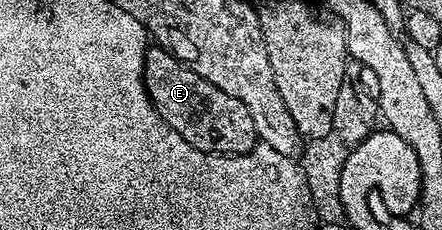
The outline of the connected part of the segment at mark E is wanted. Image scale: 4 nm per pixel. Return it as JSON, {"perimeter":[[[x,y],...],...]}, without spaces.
{"perimeter":[[[146,49],[145,89],[161,120],[200,153],[240,155],[253,152],[253,146],[258,144],[255,123],[251,123],[247,107],[243,107],[239,99],[231,99],[231,95],[219,91],[219,87],[207,83],[207,79],[200,77],[188,65],[182,65],[181,60],[168,49]]]}

